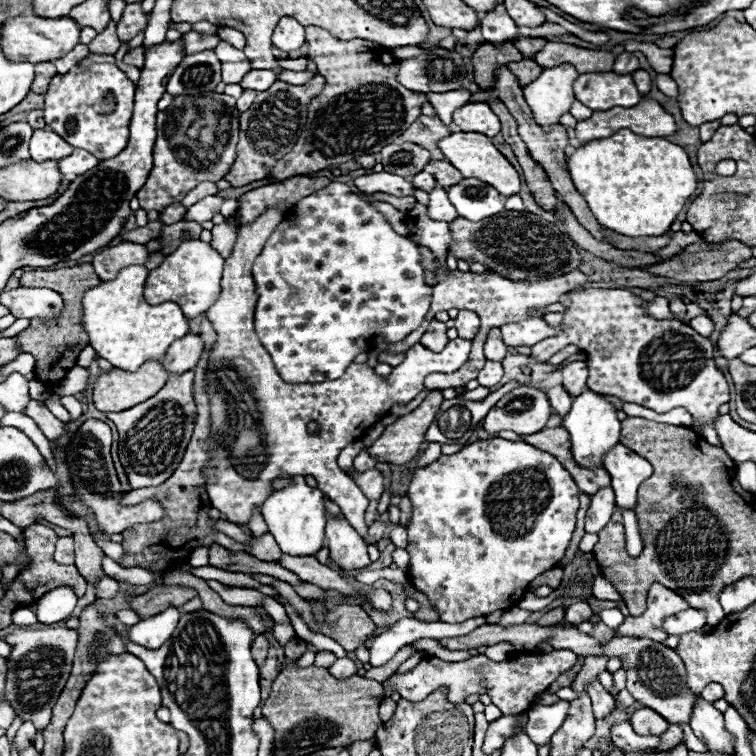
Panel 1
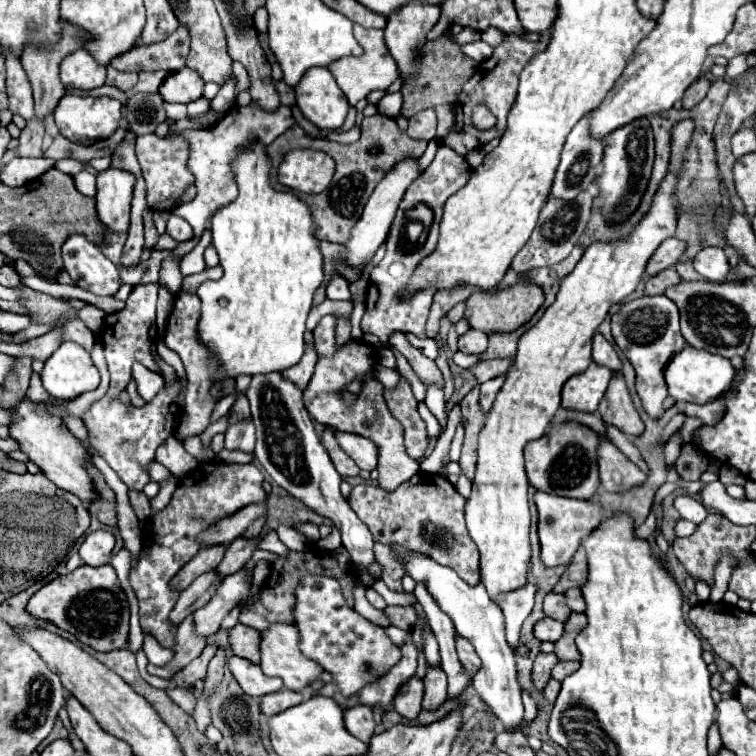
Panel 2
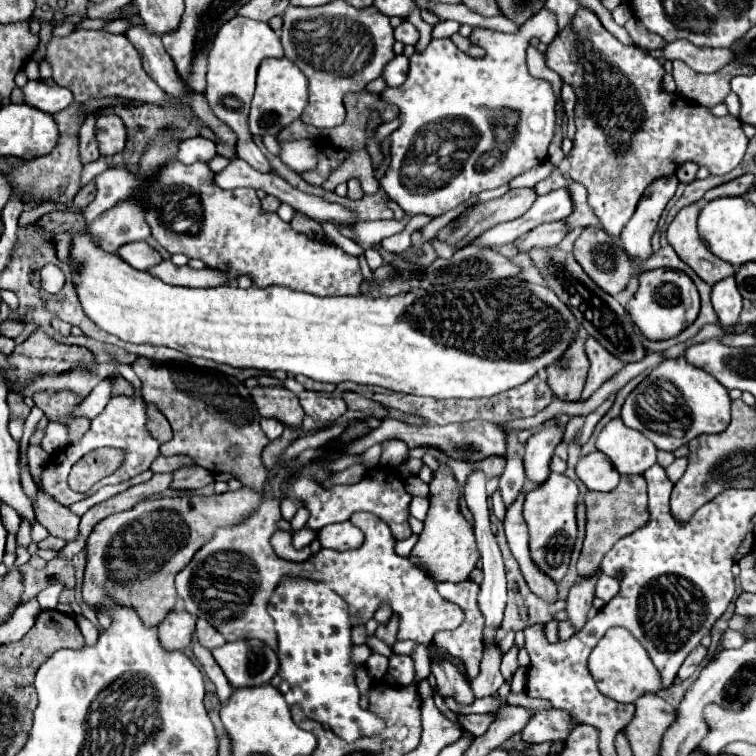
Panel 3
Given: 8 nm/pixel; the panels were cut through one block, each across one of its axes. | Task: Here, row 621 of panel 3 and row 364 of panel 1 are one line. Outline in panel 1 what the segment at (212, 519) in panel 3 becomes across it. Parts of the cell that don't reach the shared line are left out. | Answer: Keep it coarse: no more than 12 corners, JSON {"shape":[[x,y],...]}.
{"shape":[[148,360],[136,372],[94,380],[94,406],[122,412],[154,396],[170,372]]}

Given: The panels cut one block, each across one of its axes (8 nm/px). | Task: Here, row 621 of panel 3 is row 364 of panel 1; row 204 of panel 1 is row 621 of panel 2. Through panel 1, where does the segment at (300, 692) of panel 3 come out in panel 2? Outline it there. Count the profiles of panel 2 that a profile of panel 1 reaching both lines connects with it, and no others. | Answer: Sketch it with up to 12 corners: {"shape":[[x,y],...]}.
{"shape":[[300,578],[300,652],[354,696],[400,662],[336,578]]}

